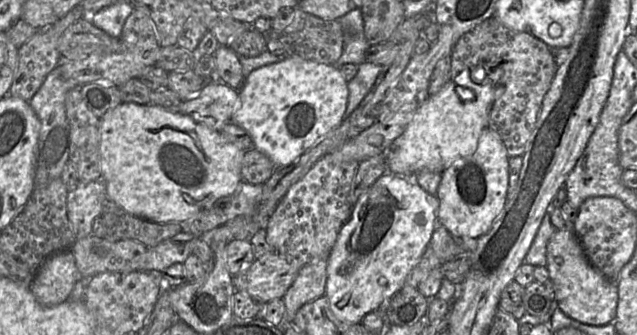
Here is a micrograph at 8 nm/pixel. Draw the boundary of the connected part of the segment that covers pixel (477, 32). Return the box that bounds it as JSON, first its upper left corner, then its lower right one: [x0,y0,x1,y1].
[450,17,558,158]

